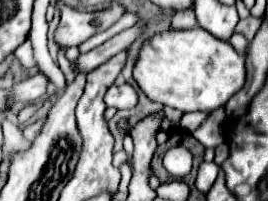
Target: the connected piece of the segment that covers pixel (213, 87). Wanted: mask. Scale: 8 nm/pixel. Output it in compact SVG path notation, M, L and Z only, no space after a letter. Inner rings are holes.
M168 29L144 41L132 69L132 77L150 101L186 111L214 111L222 107L242 85L246 77L244 57L228 41L220 41L208 31Z

